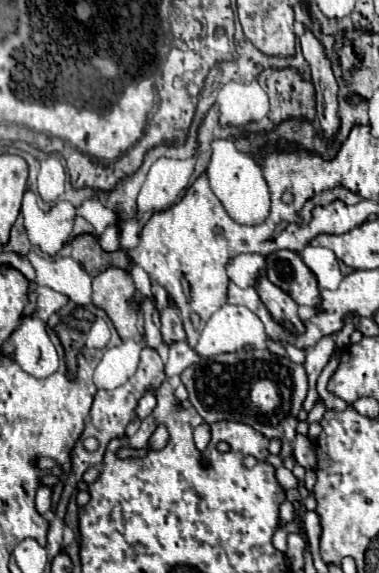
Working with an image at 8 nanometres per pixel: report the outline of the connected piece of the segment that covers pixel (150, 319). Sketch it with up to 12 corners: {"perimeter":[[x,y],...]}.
{"perimeter":[[152,298],[142,300],[144,336],[150,348],[158,348],[160,316]]}

